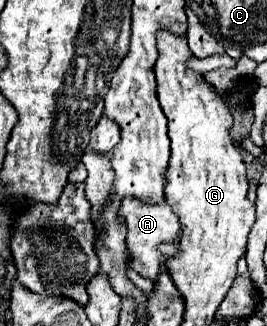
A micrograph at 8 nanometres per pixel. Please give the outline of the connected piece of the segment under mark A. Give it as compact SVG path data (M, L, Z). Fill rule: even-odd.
M122 198L120 204L120 218L126 224L126 248L130 252L130 268L136 270L140 276L150 278L152 282L156 282L158 272L162 270L164 264L164 256L156 250L158 244L162 242L174 242L180 234L180 222L178 216L172 212L168 202L162 204L142 204L142 200L130 200L130 198Z

